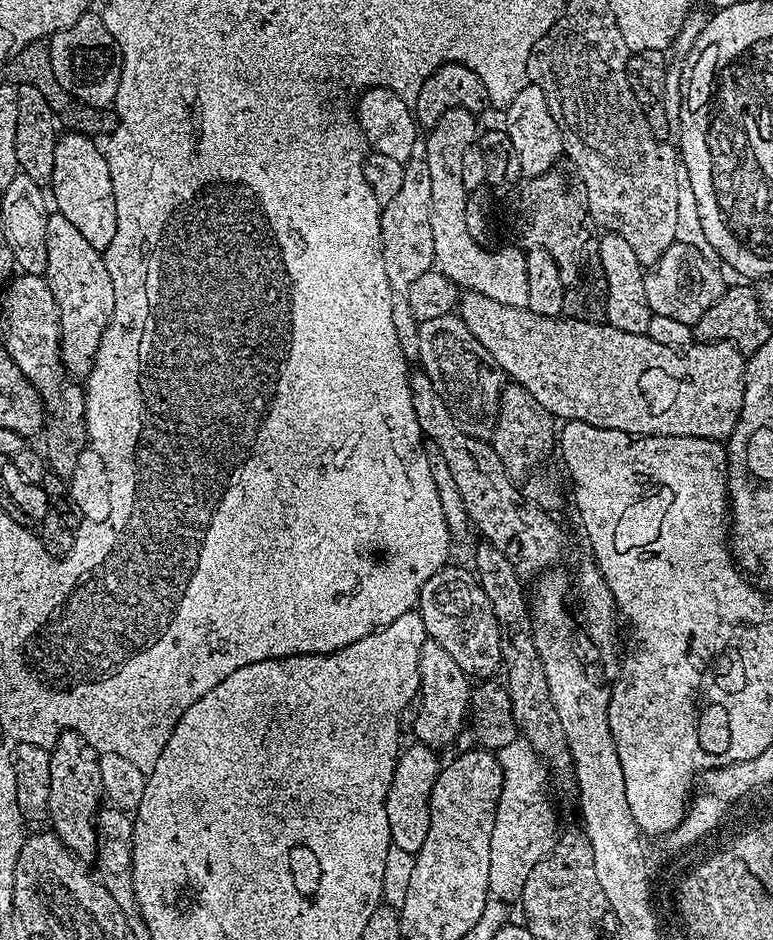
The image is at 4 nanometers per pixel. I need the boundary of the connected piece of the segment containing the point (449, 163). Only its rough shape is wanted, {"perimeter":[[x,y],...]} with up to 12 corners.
{"perimeter":[[448,109],[427,129],[435,267],[461,289],[527,308],[522,248],[466,230],[462,154],[477,117]]}

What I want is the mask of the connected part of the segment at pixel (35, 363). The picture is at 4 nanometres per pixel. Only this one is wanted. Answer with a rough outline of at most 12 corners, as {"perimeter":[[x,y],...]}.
{"perimeter":[[43,275],[13,285],[8,353],[37,392],[58,385],[60,301]]}

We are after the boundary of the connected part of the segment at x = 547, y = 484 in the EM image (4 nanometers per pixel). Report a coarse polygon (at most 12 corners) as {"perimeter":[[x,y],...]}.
{"perimeter":[[520,384],[502,387],[490,443],[524,499],[560,504],[558,426]]}

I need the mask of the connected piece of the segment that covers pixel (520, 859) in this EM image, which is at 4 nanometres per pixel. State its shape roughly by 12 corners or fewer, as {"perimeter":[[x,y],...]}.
{"perimeter":[[524,738],[504,781],[488,891],[516,902],[558,843],[549,769]]}

